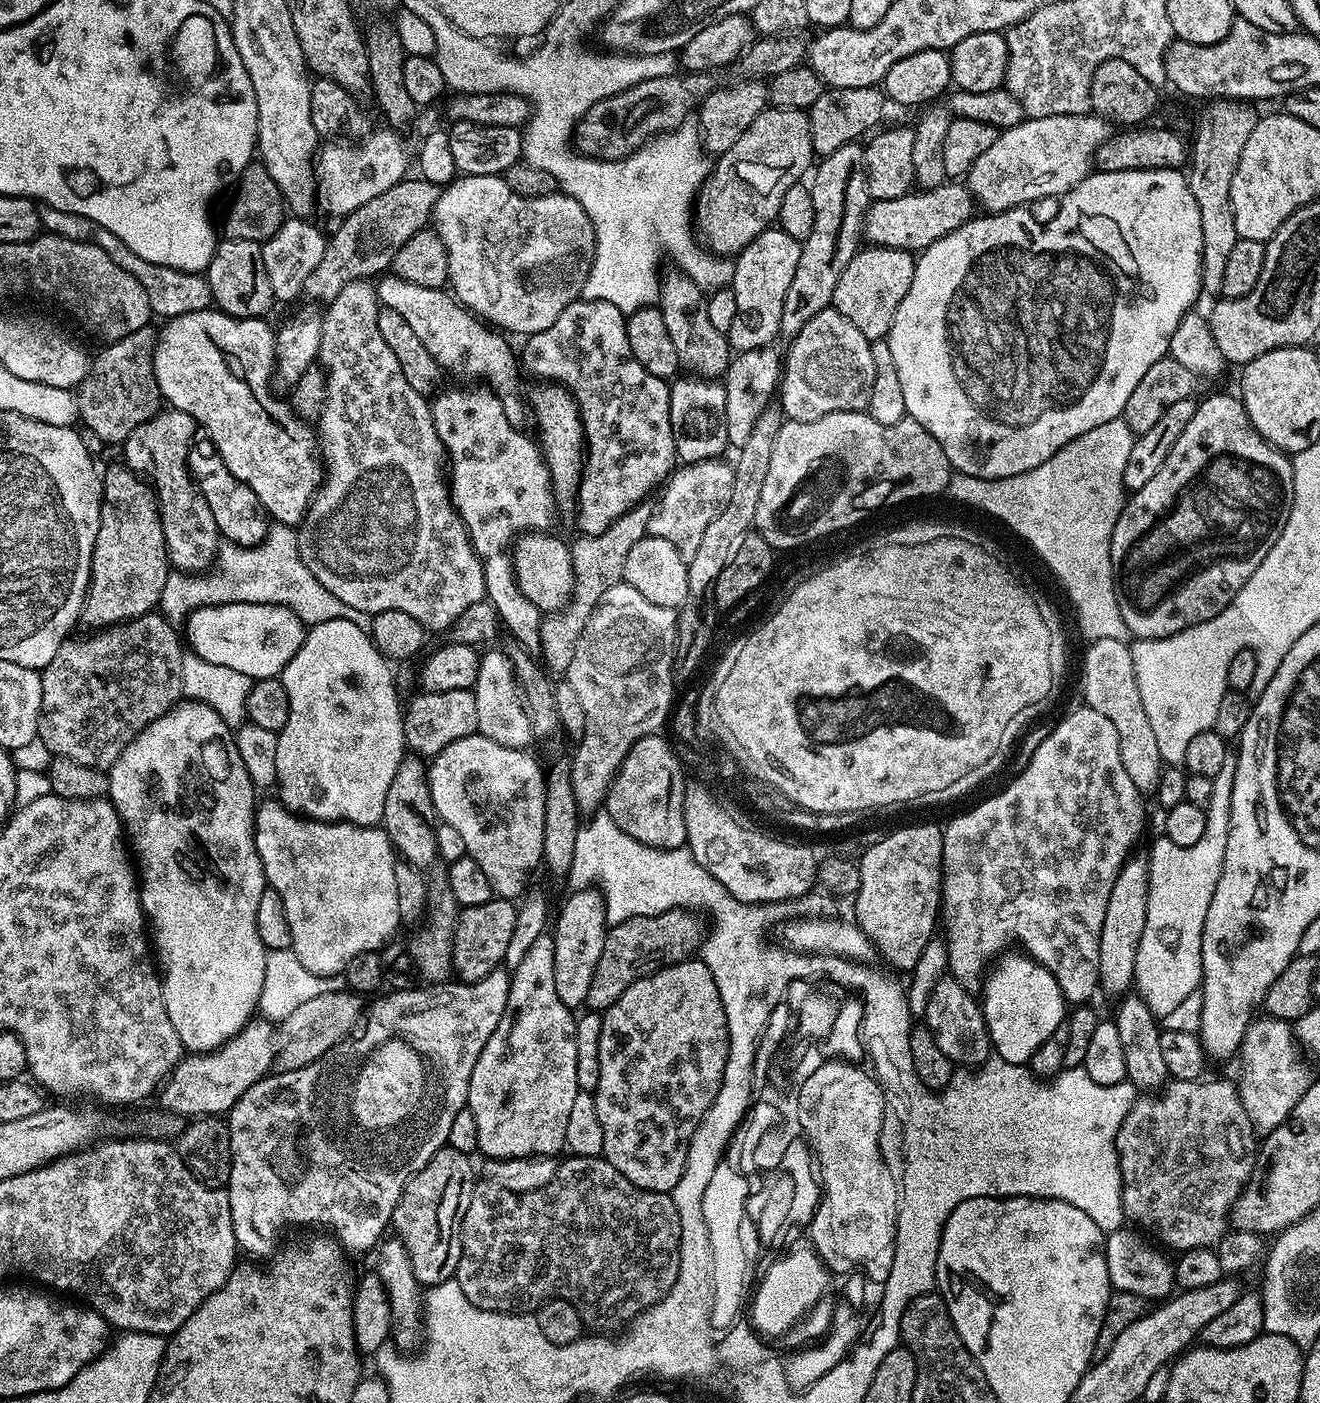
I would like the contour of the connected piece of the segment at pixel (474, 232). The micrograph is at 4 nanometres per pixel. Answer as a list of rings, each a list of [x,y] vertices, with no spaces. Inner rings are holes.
[[[461,175],[453,180],[451,184],[441,191],[438,202],[432,211],[431,223],[434,225],[434,231],[442,238],[442,246],[446,246],[446,254],[448,255],[448,284],[456,299],[469,312],[480,317],[483,321],[489,322],[505,333],[517,332],[520,338],[538,334],[538,330],[547,330],[558,319],[558,314],[562,314],[566,310],[566,306],[570,306],[574,301],[580,299],[580,291],[590,274],[590,266],[594,262],[594,254],[596,253],[594,226],[590,222],[590,218],[586,218],[586,210],[582,210],[582,206],[578,206],[578,202],[574,202],[572,196],[566,196],[559,190],[549,196],[514,194],[514,190],[510,190],[510,186],[506,186],[503,175]]]

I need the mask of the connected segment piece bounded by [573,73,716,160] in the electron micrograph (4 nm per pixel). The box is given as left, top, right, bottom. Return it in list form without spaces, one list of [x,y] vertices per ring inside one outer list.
[[[709,73],[673,74],[642,81],[614,96],[599,100],[587,111],[573,132],[573,143],[581,155],[599,160],[624,160],[660,133],[687,121],[688,112],[712,92],[716,82]]]

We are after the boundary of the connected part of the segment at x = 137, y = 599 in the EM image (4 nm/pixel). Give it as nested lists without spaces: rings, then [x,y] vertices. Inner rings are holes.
[[[123,462],[105,467],[102,479],[104,497],[92,555],[92,581],[79,618],[79,623],[85,624],[88,630],[113,628],[115,624],[124,624],[153,611],[170,575],[160,510],[148,481]]]

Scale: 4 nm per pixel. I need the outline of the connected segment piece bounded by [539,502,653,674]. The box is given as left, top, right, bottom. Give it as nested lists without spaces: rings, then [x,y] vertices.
[[[645,502],[635,504],[622,518],[615,520],[602,534],[597,536],[577,535],[576,541],[571,541],[572,565],[576,581],[572,598],[561,612],[553,612],[544,616],[540,627],[540,650],[539,655],[544,656],[548,663],[547,671],[567,673],[570,666],[570,658],[574,658],[574,646],[594,610],[600,604],[602,594],[610,590],[610,586],[621,583],[624,579],[624,567],[626,566],[626,554],[630,554],[630,546],[648,535],[648,523],[652,517],[653,505]]]

